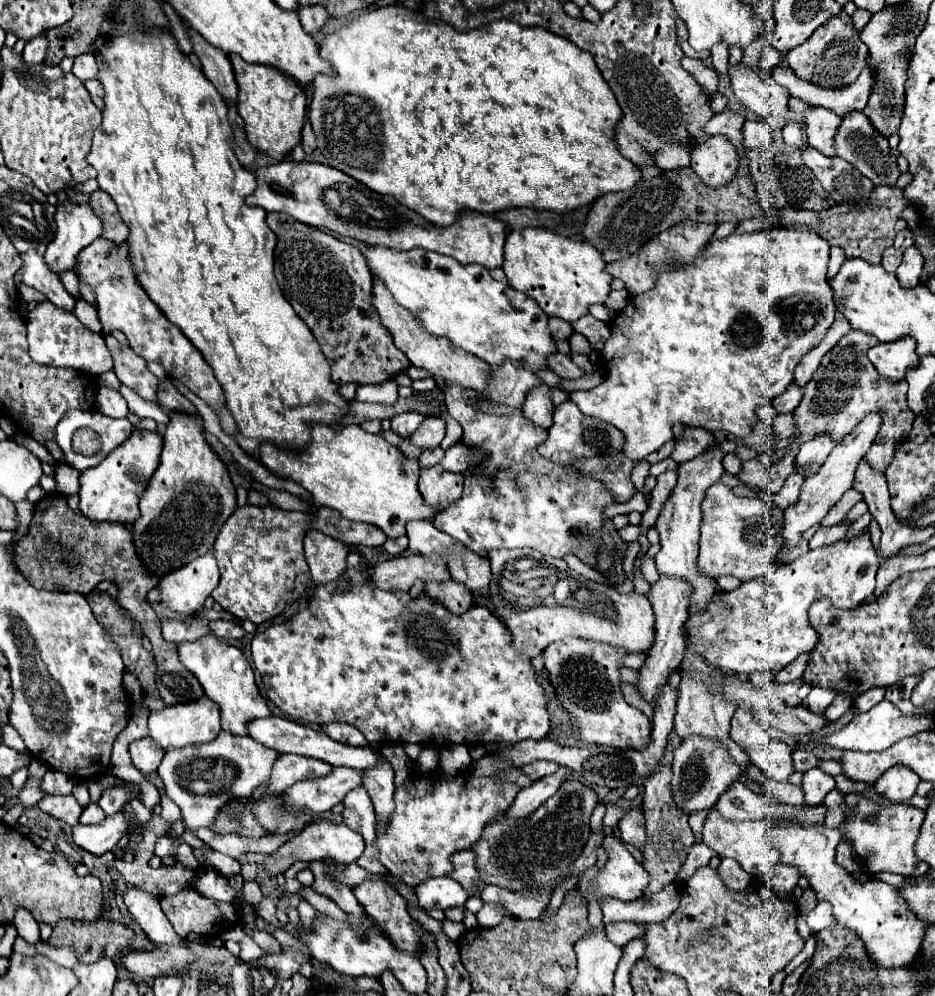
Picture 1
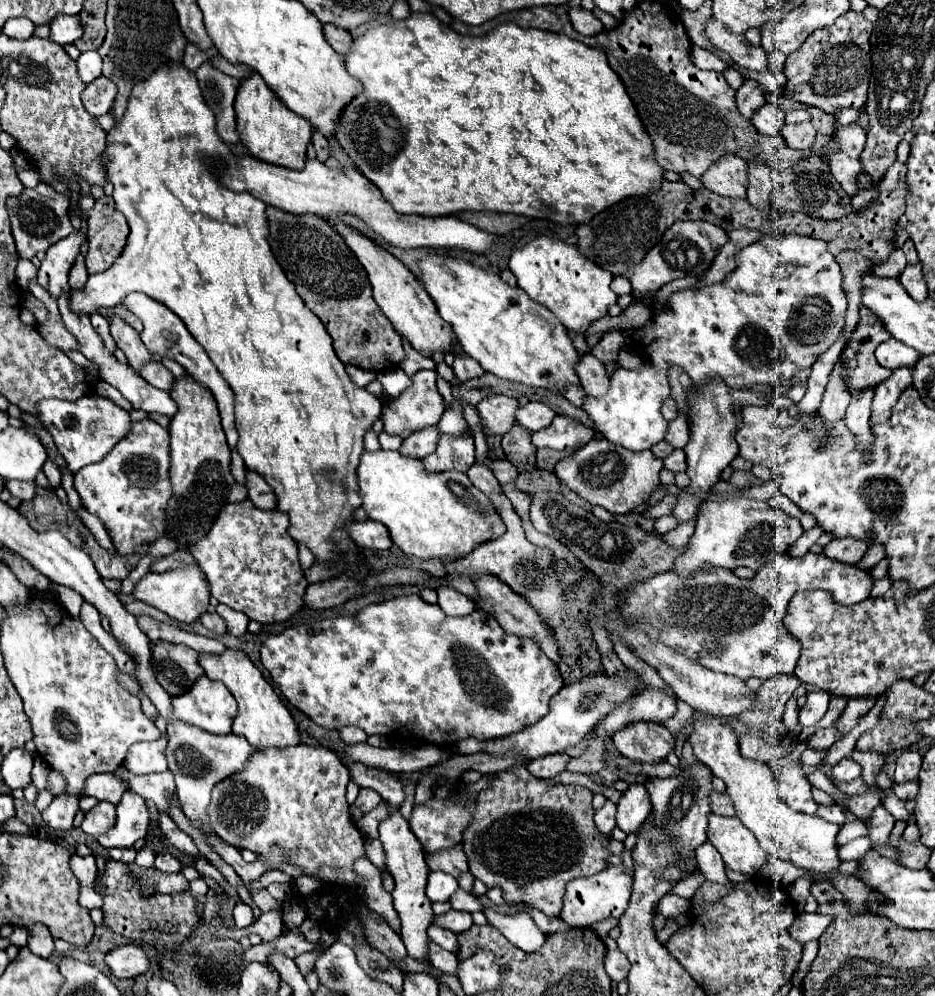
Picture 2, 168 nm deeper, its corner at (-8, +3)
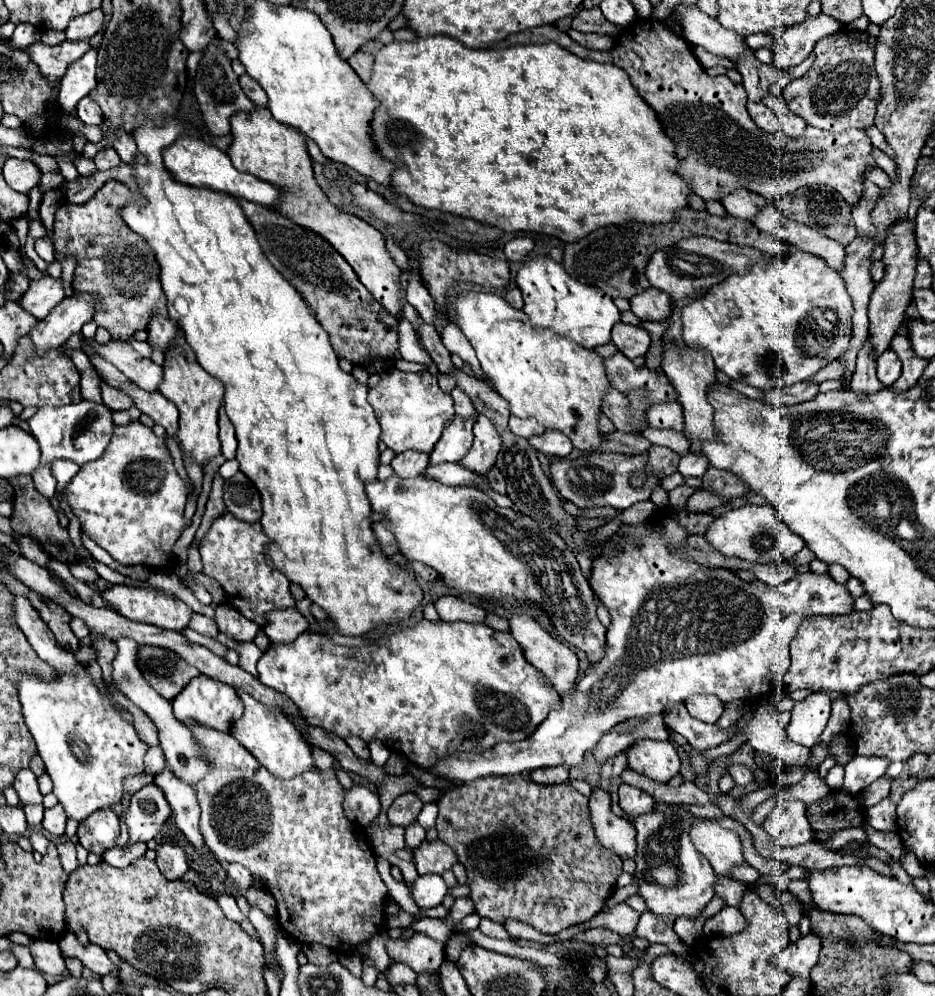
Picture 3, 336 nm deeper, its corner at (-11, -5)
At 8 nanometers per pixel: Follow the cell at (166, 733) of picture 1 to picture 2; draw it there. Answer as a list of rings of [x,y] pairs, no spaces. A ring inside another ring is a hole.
[[[201,676],[185,696],[173,698],[173,716],[211,734],[229,734],[237,702],[225,684]]]

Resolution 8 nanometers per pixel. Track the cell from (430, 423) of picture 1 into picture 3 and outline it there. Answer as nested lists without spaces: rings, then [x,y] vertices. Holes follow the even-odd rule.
[[[406,450],[402,454],[396,454],[392,460],[394,474],[400,474],[402,478],[412,478],[422,474],[428,468],[428,454],[418,450]]]

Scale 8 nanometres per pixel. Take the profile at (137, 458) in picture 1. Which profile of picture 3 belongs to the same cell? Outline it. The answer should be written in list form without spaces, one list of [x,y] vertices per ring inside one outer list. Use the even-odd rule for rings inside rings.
[[[138,420],[130,422],[128,426],[116,426],[116,436],[112,436],[112,444],[108,444],[104,456],[92,464],[84,464],[84,468],[80,468],[72,482],[66,486],[66,500],[78,516],[82,530],[116,562],[122,566],[144,564],[148,568],[168,572],[176,568],[172,546],[184,528],[182,514],[186,506],[186,494],[188,488],[174,468],[166,442],[158,438],[152,428],[144,426]]]

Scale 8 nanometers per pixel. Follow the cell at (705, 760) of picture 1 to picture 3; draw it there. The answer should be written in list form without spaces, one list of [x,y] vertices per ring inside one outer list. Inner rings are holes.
[[[672,806],[670,812],[648,812],[634,820],[634,824],[638,824],[638,852],[634,858],[640,884],[638,894],[654,914],[694,918],[714,896],[716,872],[690,840],[692,818],[694,814],[686,808]]]

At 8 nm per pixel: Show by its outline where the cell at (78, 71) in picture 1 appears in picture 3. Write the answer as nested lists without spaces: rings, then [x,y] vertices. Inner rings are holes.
[[[88,50],[80,60],[72,62],[62,78],[58,102],[64,112],[74,114],[76,104],[96,86],[96,50]]]

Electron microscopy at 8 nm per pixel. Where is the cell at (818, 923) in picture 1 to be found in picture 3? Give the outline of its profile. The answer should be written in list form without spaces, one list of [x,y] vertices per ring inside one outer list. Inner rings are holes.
[[[816,934],[800,936],[796,942],[790,942],[786,948],[782,948],[774,958],[772,964],[788,970],[792,976],[808,978],[810,970],[818,962],[818,952],[822,948],[822,942]]]

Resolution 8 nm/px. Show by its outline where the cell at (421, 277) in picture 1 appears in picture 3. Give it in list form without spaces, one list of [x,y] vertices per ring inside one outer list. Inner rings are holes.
[[[460,292],[454,306],[458,328],[474,346],[484,374],[510,404],[512,414],[534,416],[546,428],[564,432],[578,450],[590,452],[600,446],[598,414],[610,382],[604,376],[602,358],[594,350],[586,350],[550,328],[536,328],[524,310],[516,310],[490,292]]]

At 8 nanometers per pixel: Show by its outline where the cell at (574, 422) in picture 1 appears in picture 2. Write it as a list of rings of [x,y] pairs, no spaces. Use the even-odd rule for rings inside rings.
[[[555,416],[547,428],[533,432],[533,444],[537,448],[553,448],[553,450],[581,448],[591,438],[593,438],[593,432],[587,426],[567,416]]]

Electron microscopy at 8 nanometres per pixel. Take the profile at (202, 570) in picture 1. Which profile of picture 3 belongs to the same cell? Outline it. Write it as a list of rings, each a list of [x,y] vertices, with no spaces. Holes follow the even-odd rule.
[[[116,584],[108,590],[104,590],[102,598],[122,616],[136,620],[136,622],[144,622],[144,624],[154,624],[164,630],[178,630],[178,632],[184,630],[190,624],[190,618],[194,614],[194,610],[180,598],[174,598],[168,594],[158,594],[156,590],[150,590],[150,588],[134,588],[134,586]]]

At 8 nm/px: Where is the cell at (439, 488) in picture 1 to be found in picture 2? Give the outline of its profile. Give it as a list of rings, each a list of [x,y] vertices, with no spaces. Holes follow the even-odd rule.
[[[461,432],[459,436],[441,434],[437,448],[433,454],[423,458],[423,464],[431,472],[445,472],[445,470],[459,470],[467,472],[475,462],[475,448],[473,436],[469,432]]]

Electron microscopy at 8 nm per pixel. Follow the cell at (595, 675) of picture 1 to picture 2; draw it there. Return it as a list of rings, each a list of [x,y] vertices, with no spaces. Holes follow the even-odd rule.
[[[653,722],[629,724],[627,728],[615,732],[613,740],[621,756],[631,760],[643,760],[649,764],[665,760],[675,748],[673,734],[665,726]]]

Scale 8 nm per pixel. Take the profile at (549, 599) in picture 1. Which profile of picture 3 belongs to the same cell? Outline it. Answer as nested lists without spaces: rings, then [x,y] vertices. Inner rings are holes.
[[[694,694],[694,696],[686,698],[684,704],[694,718],[698,718],[702,722],[708,722],[708,724],[718,722],[722,712],[724,712],[722,700],[714,694]]]

